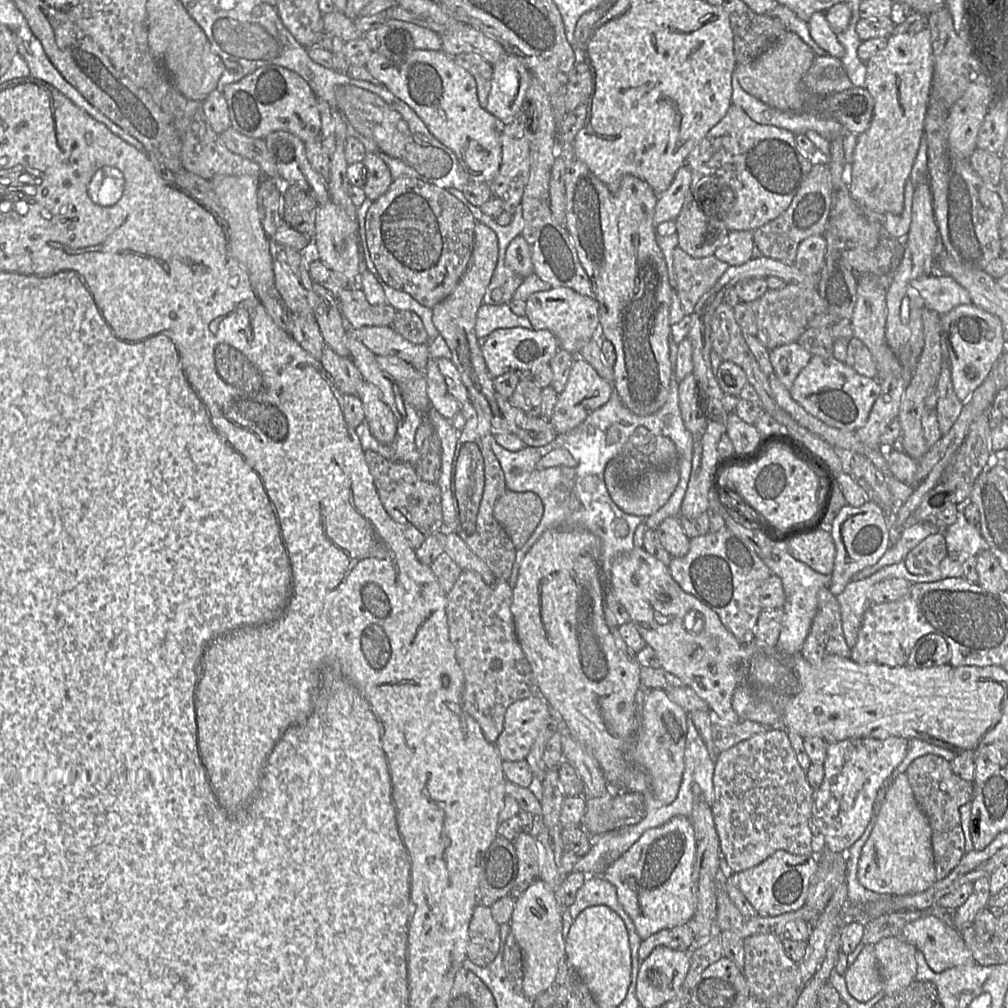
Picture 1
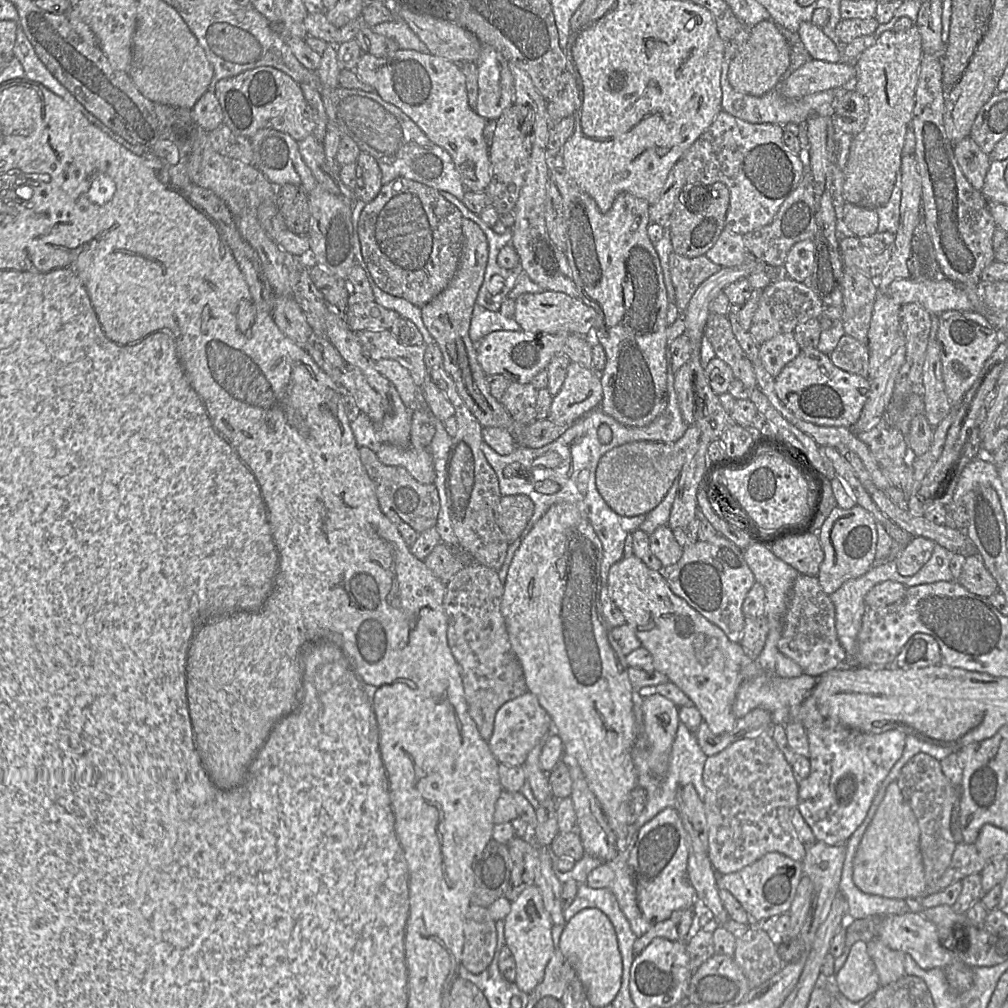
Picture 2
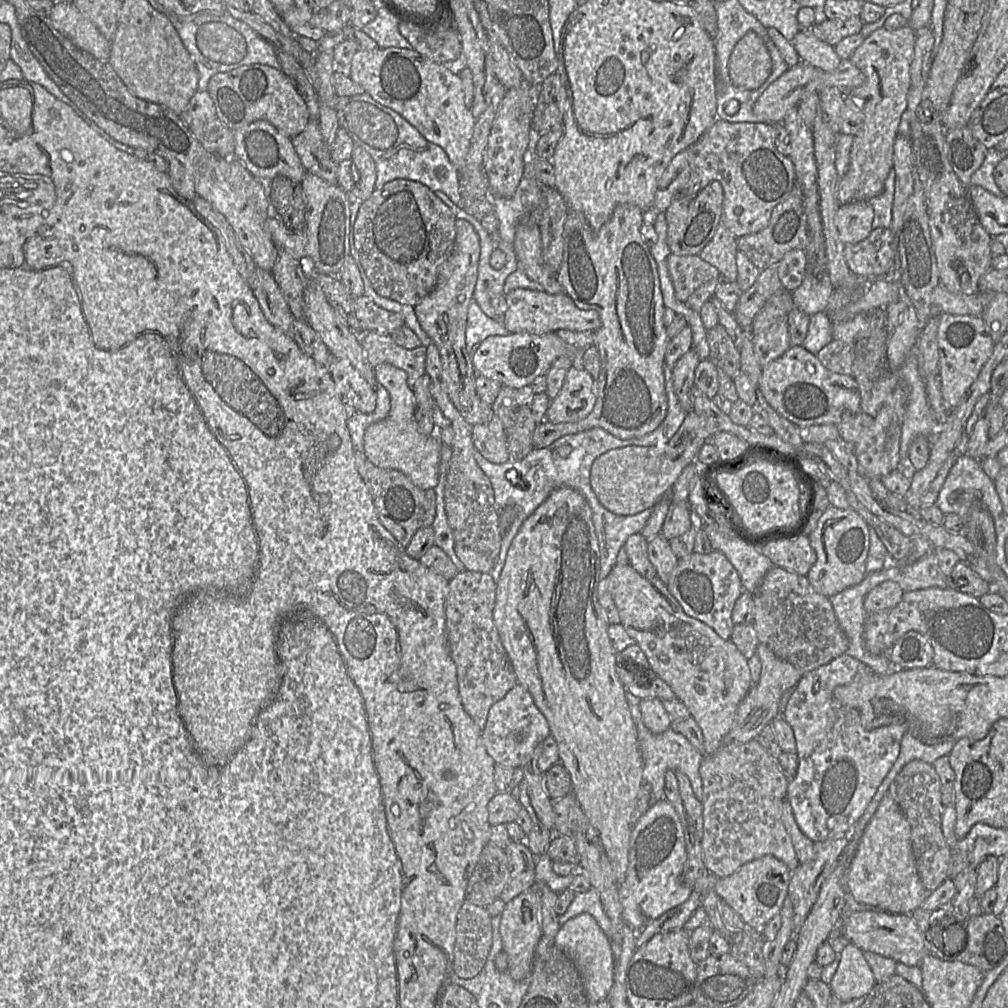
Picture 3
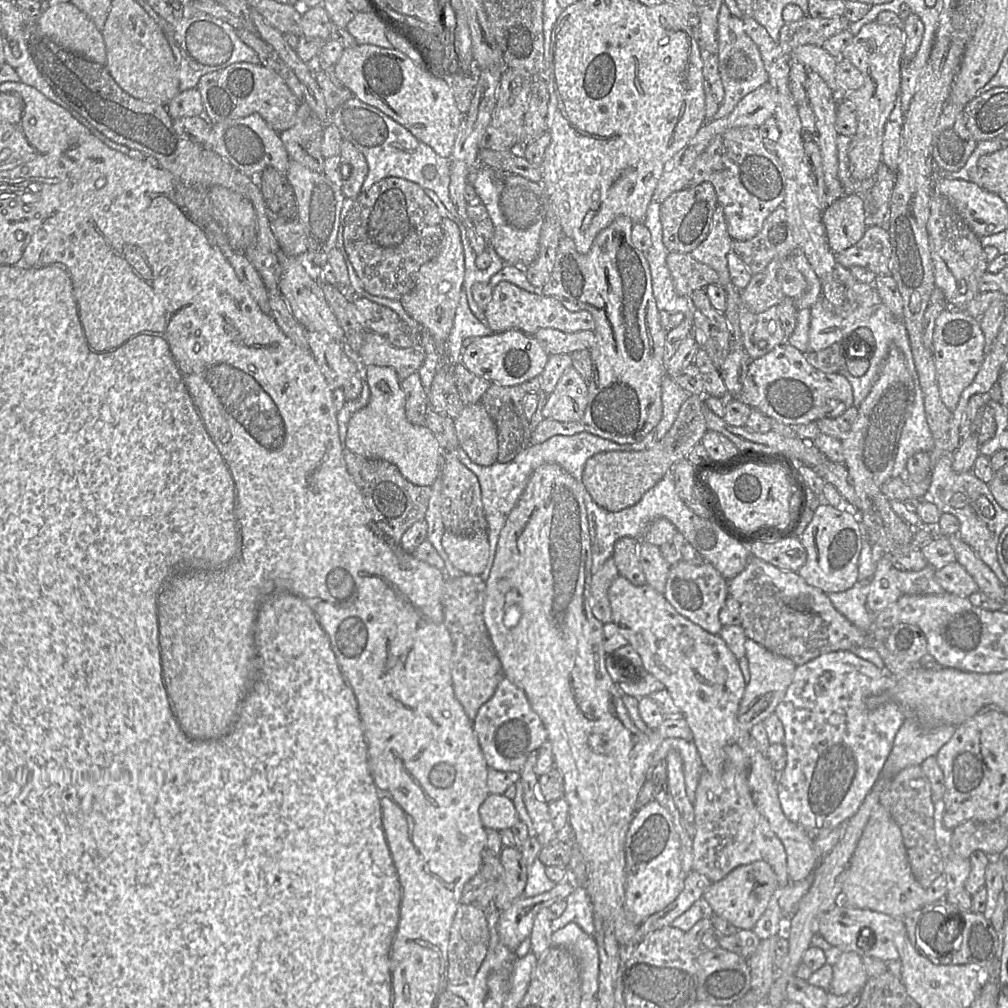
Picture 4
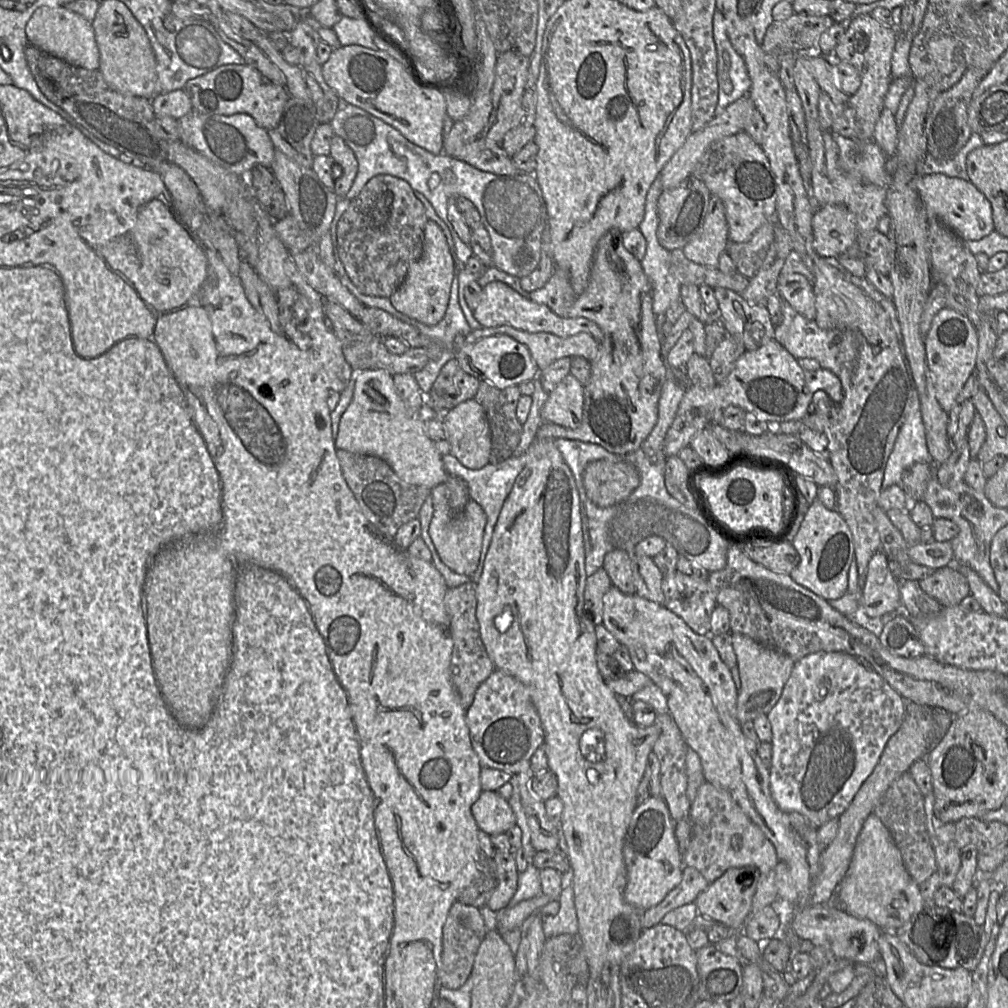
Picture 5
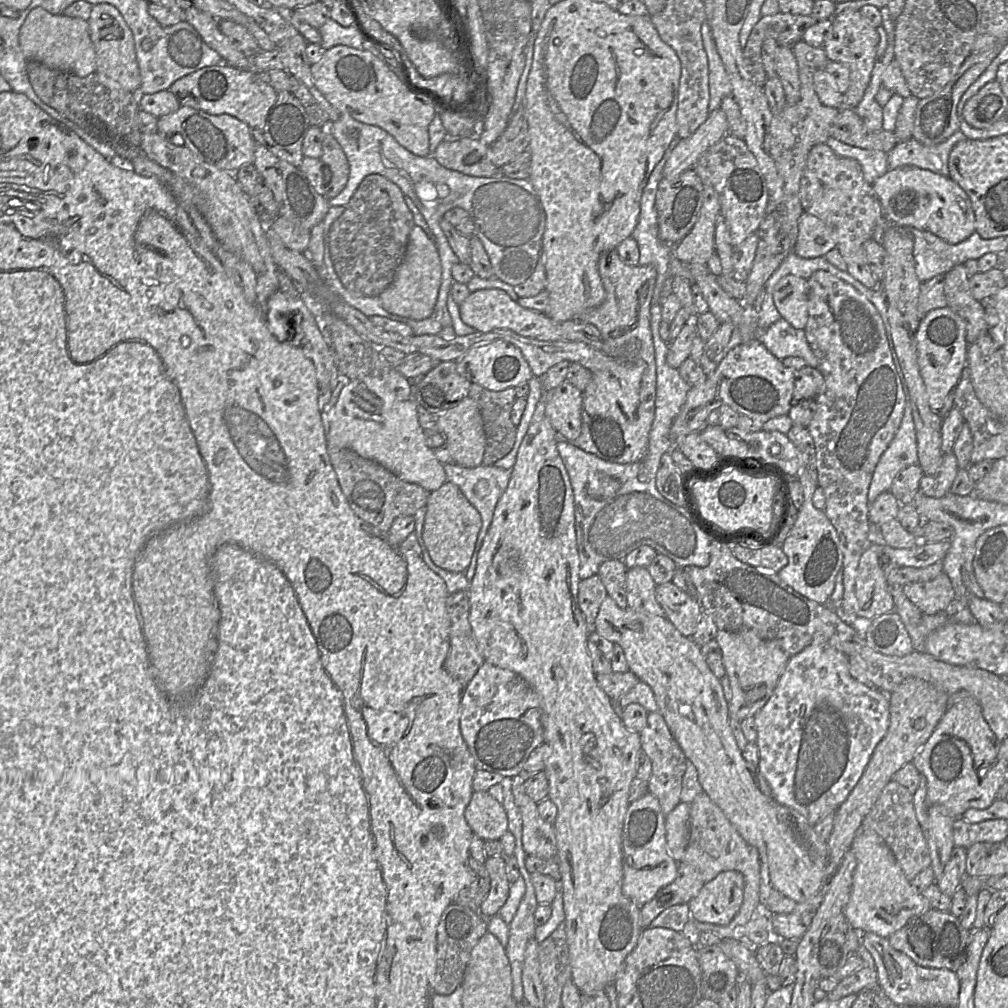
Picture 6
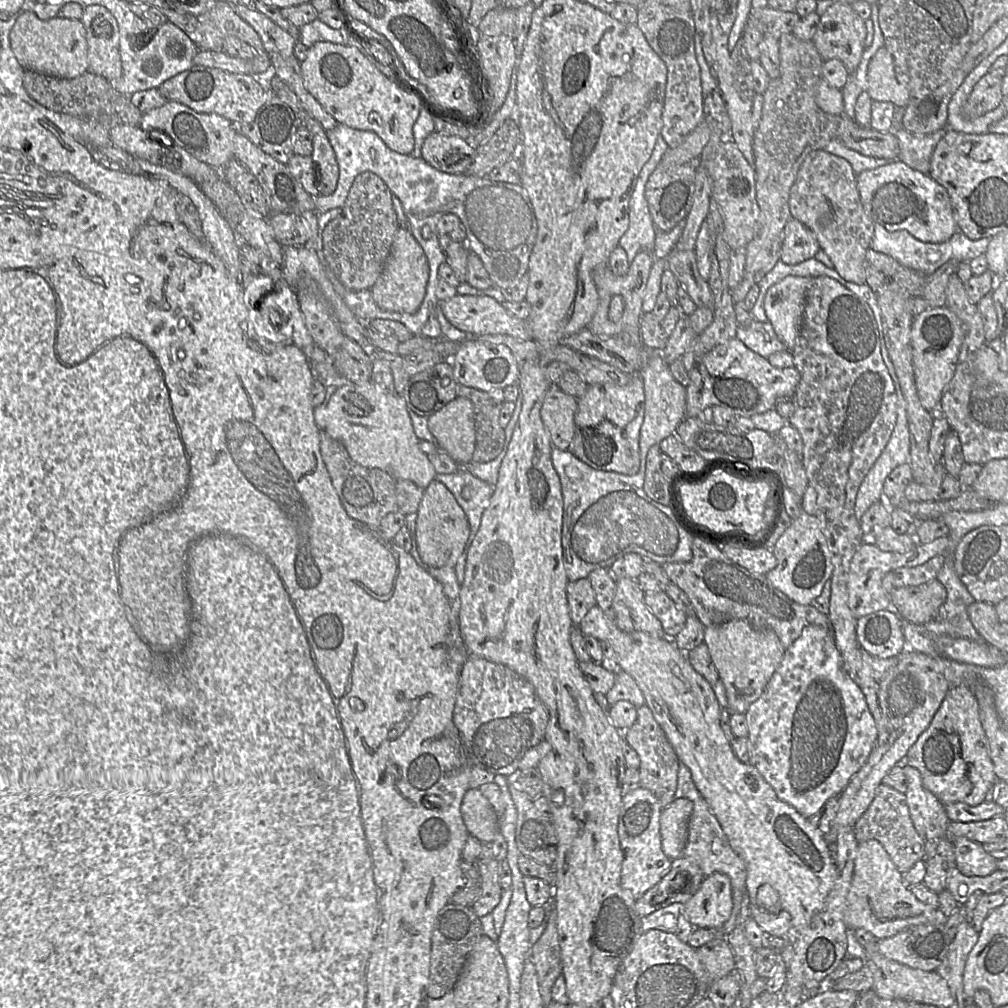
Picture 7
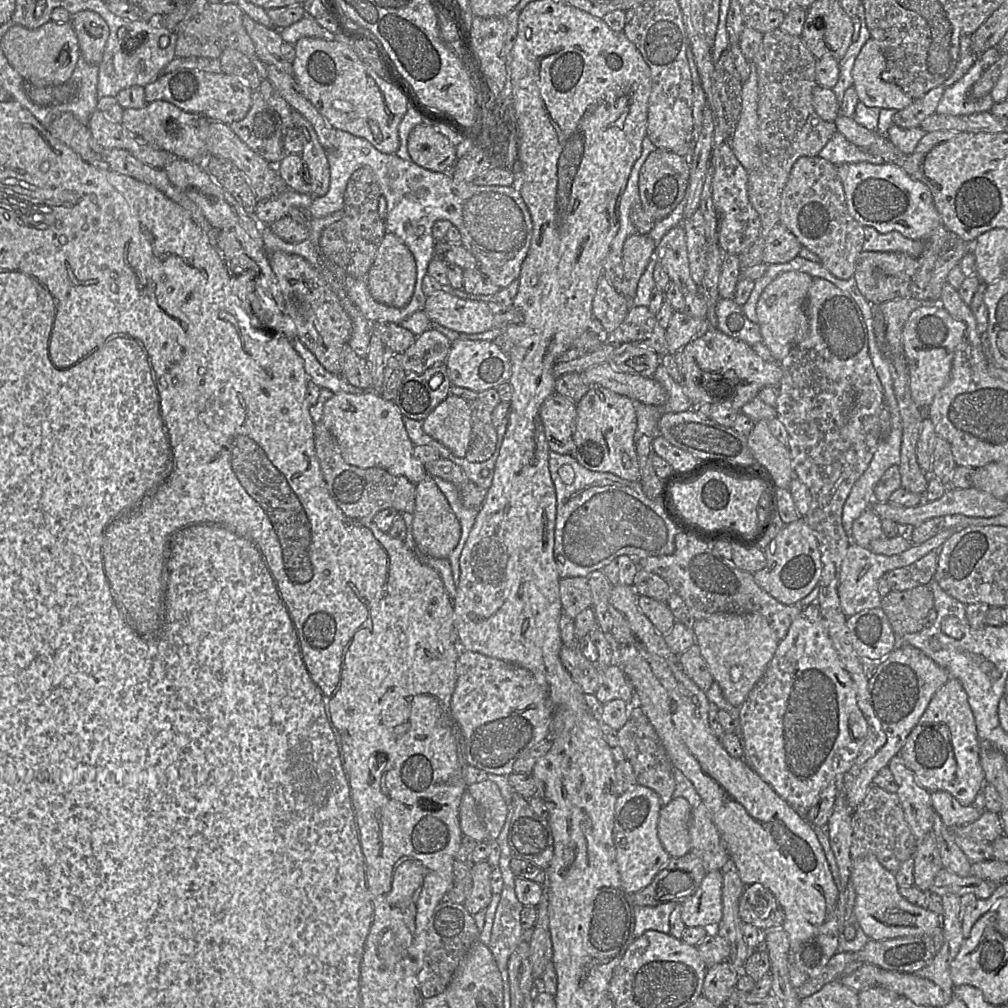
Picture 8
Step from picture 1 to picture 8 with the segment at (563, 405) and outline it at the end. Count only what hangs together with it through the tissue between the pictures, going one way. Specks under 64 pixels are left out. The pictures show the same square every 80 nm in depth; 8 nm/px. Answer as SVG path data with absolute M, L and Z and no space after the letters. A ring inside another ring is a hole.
M553 392L542 403L539 417L549 450L569 455L573 449L576 403Z

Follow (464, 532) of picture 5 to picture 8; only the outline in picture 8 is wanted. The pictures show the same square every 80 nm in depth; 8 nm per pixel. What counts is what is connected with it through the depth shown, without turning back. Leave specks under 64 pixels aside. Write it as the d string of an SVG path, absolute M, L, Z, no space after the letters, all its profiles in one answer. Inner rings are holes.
M427 475L416 485L415 509L412 514L411 527L416 549L433 558L448 559L460 541L460 522L431 475Z

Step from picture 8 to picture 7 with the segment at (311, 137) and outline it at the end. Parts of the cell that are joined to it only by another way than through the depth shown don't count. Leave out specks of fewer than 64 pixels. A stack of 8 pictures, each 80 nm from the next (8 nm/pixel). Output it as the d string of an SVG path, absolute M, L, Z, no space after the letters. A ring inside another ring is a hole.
M304 110L302 125L312 137L313 150L310 157L316 166L316 173L319 174L318 193L320 196L330 195L337 187L339 167L327 132Z

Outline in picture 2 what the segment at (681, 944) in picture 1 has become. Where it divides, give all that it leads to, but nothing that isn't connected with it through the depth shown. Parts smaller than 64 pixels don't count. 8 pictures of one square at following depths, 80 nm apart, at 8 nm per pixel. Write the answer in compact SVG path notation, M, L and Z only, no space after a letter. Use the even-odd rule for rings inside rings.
M693 908L678 910L673 912L668 919L655 924L644 935L637 937L634 944L635 957L657 937L686 942L692 934L693 916Z

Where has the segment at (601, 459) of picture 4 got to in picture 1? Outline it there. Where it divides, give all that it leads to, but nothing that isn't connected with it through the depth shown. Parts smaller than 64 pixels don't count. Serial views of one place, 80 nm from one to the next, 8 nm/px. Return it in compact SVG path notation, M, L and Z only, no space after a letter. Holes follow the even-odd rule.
M618 456L609 463L604 474L605 485L609 496L626 514L644 518L652 515L667 503L677 488L680 479L677 463L663 469L649 470L642 474L638 479L622 479L615 477L617 474L617 467Z

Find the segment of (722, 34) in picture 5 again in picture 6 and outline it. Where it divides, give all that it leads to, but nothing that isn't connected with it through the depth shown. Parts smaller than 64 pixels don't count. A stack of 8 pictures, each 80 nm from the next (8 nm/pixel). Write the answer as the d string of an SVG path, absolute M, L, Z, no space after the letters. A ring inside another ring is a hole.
M707 20L702 25L701 33L704 49L708 56L710 91L709 110L712 112L720 108L723 98L731 96L733 87L715 44L711 39L711 29Z

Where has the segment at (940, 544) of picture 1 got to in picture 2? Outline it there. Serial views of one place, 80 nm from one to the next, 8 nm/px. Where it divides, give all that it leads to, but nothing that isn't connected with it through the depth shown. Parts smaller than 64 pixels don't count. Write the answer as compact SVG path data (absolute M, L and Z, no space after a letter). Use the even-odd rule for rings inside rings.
M913 537L896 558L898 572L903 576L912 576L930 559L935 542L924 537Z

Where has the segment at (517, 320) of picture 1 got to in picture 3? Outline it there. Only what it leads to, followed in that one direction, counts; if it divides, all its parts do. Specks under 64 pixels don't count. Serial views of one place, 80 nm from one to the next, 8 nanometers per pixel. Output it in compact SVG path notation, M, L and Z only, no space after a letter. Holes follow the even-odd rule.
M472 299L468 308L465 333L467 349L470 353L474 344L480 344L488 336L507 335L509 333L501 319L488 317L477 302Z

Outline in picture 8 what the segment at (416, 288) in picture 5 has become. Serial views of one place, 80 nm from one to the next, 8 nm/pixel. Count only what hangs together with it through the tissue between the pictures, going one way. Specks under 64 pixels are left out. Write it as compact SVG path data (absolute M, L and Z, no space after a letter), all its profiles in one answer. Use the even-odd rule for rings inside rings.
M386 233L375 260L366 275L366 283L372 297L382 304L396 308L406 306L414 292L415 263L404 242L394 234Z

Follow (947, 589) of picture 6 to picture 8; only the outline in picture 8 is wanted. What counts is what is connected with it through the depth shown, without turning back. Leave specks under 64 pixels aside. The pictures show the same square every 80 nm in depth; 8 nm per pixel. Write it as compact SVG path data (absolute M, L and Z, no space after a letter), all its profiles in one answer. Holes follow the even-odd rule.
M929 586L891 591L882 598L880 605L899 642L905 635L927 628L926 621L933 607L934 595Z

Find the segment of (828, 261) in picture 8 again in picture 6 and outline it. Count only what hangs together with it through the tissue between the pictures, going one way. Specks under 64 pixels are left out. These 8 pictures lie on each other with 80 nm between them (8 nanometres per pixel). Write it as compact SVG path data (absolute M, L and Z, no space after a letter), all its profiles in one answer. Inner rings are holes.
M827 143L813 146L809 152L799 187L799 201L804 213L811 214L832 226L837 233L836 249L847 264L846 271L868 288L879 288L880 282L873 276L864 251L864 243L872 238L877 224L883 222L880 201L862 172L860 164L851 158L836 154Z

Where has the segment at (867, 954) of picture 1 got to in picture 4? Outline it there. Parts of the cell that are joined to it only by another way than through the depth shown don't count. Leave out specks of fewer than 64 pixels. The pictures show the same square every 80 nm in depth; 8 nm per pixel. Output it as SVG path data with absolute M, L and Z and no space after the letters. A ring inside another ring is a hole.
M852 951L841 952L841 956L833 966L830 992L835 995L844 995L848 992L859 994L868 979L862 957Z

